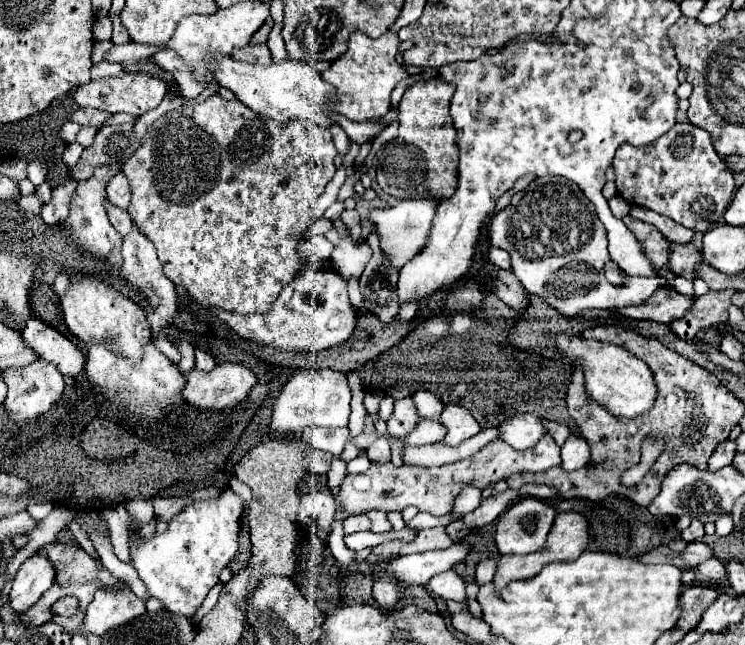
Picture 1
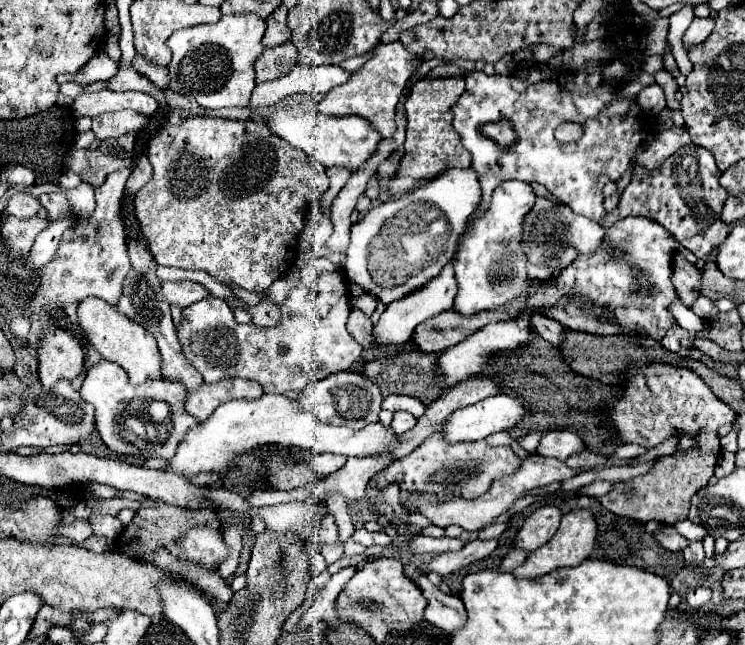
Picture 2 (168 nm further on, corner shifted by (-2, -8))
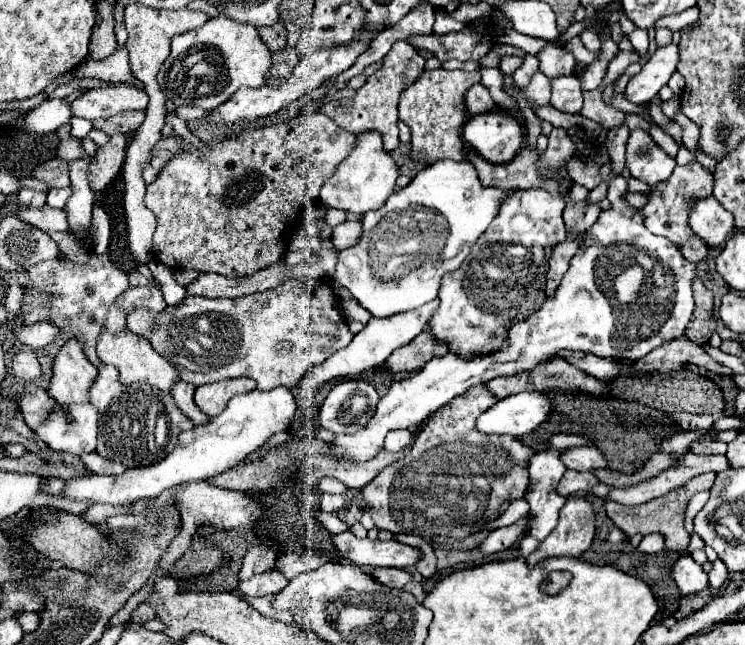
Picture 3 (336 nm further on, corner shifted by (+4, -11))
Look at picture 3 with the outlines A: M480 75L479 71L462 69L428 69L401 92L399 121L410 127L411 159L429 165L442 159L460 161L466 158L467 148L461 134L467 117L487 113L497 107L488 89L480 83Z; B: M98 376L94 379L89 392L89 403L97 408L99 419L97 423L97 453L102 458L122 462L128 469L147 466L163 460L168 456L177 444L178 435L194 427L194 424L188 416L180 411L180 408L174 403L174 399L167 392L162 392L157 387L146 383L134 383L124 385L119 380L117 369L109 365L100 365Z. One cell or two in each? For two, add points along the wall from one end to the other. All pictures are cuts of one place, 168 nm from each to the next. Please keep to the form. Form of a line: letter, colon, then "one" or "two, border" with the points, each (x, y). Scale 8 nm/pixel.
A: two, border (479, 83), (476, 83), (465, 94), (465, 109), (468, 115)
B: one

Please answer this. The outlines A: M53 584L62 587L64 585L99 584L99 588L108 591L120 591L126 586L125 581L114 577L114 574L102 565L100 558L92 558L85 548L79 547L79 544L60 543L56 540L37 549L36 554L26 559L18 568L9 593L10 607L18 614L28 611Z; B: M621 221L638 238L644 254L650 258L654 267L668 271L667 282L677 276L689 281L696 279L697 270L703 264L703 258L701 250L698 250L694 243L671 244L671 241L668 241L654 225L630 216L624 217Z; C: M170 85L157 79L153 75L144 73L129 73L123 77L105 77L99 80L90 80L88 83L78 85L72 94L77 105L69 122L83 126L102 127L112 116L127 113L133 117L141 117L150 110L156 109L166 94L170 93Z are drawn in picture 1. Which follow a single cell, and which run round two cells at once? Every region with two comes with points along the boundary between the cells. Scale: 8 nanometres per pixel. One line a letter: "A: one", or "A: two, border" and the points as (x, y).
A: two, border (36, 553), (41, 554), (53, 566), (55, 583)
B: two, border (671, 244), (668, 253), (668, 265), (676, 276)
C: two, border (77, 108), (98, 108), (113, 115)

